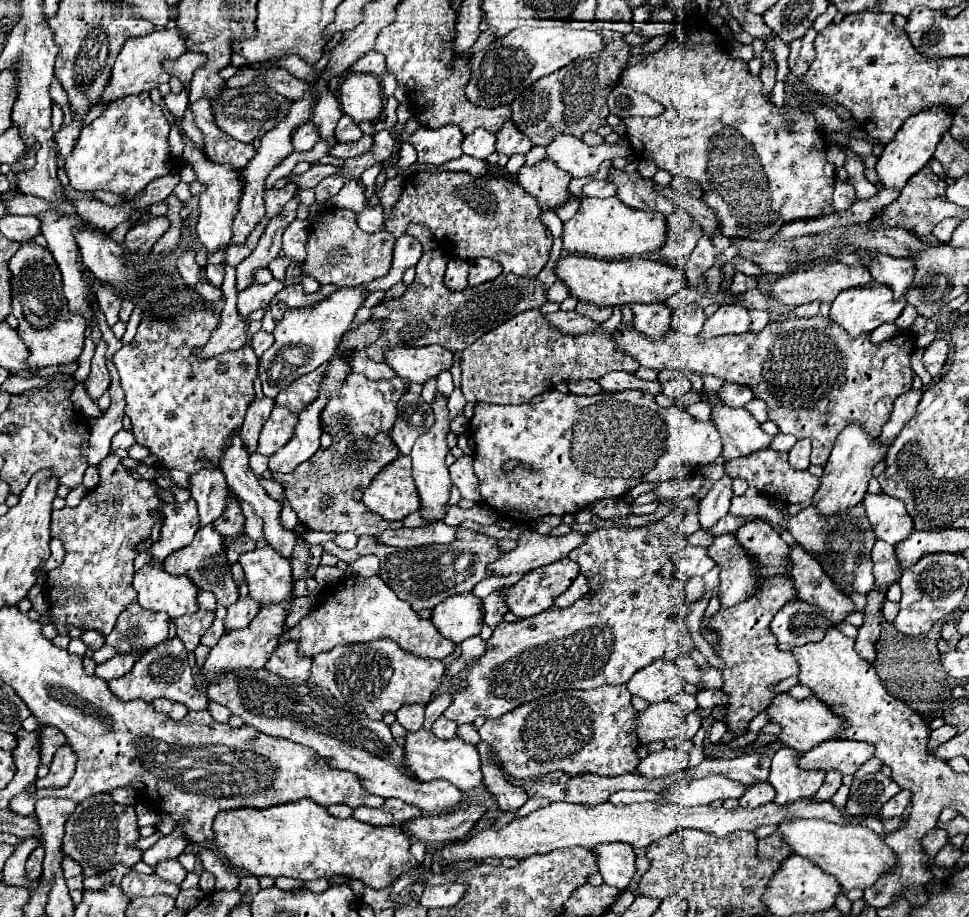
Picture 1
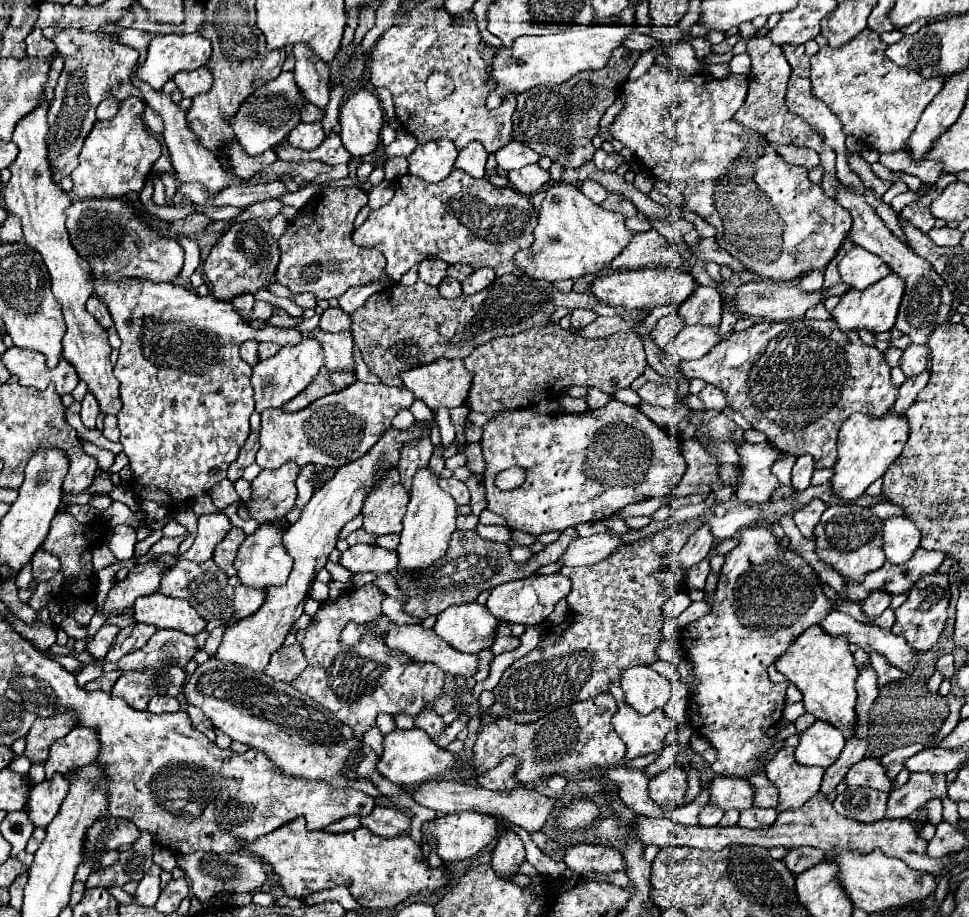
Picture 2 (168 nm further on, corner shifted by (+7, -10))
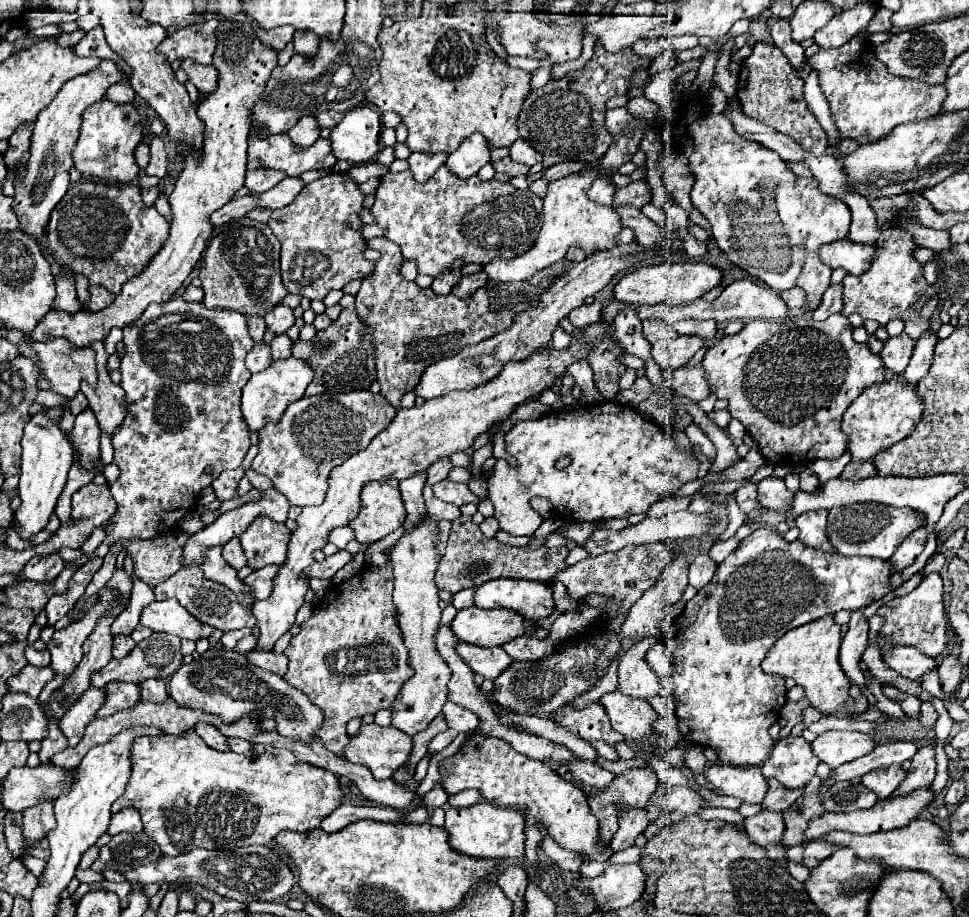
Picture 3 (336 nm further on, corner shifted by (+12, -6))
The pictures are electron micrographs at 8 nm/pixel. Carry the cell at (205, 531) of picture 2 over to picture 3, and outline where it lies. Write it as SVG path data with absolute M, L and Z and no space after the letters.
M210 547L210 549L206 551L206 559L204 559L204 563L200 565L200 569L204 571L206 579L218 581L218 583L230 587L230 589L238 595L238 599L242 601L242 605L246 605L246 607L252 605L252 599L250 599L250 597L244 597L244 593L248 591L248 587L244 587L244 583L238 581L236 569L230 567L230 565L222 559L222 547Z

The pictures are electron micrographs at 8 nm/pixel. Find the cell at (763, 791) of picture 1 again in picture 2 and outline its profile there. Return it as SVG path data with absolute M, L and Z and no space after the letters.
M751 807L751 809L745 809L745 811L741 813L739 827L763 829L763 827L771 827L771 823L775 823L775 819L777 819L777 811L775 811L775 809Z

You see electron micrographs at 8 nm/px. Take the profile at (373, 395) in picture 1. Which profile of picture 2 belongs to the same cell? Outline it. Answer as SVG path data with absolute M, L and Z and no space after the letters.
M355 381L347 389L337 391L333 395L325 395L325 397L317 399L315 403L311 403L309 407L295 411L295 413L281 411L281 409L267 409L261 413L263 427L259 433L261 449L257 451L257 465L261 469L279 469L283 463L289 463L289 461L293 461L299 469L303 469L305 465L313 465L315 471L313 471L311 481L317 483L317 479L325 467L343 467L343 465L359 459L361 455L365 455L383 437L383 433L391 427L391 421L399 413L399 409L403 405L411 405L411 403L413 403L413 393L409 389Z

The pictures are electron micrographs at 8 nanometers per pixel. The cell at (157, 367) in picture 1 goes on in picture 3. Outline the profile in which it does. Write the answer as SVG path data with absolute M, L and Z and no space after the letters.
M174 293L168 301L164 303L150 303L146 307L146 311L128 327L122 327L124 333L124 355L120 357L120 371L122 371L122 381L120 387L126 391L126 399L124 399L124 409L126 409L126 419L122 421L120 427L116 427L114 435L112 435L112 447L114 447L114 463L120 467L120 477L116 479L116 483L110 485L110 491L118 503L116 513L108 519L108 523L104 525L106 531L106 539L96 547L94 557L106 557L112 543L116 543L118 539L152 539L160 533L168 533L174 531L178 521L190 513L196 507L196 499L198 493L212 485L212 481L224 471L224 469L236 469L244 457L246 451L250 447L250 439L248 439L248 425L244 421L242 409L240 409L240 391L246 383L246 379L250 379L250 371L244 365L244 357L246 351L250 351L250 347L254 345L254 339L248 333L246 327L246 319L244 315L238 315L238 311L230 311L230 309L208 309L204 303L188 303L182 299L182 295Z

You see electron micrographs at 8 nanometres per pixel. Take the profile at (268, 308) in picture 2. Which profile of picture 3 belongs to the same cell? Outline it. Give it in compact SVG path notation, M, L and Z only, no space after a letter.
M276 305L272 311L264 315L264 321L274 335L282 335L294 325L294 313L286 305Z

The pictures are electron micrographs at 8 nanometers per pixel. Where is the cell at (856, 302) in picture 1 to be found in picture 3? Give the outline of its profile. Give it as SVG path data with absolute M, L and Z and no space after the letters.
M894 227L884 229L882 239L878 239L878 247L876 247L872 267L864 275L864 285L862 285L862 279L854 277L854 275L846 275L846 279L842 283L842 301L844 301L842 315L850 317L850 315L856 313L862 319L874 319L884 327L890 319L904 317L910 307L914 309L916 303L920 299L924 299L922 315L932 317L932 313L934 313L934 309L938 305L938 295L924 281L922 265L912 257L914 247L916 245L912 241L912 235L908 235L908 233L900 231L900 229L894 229Z

